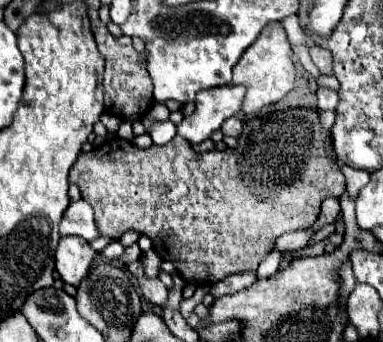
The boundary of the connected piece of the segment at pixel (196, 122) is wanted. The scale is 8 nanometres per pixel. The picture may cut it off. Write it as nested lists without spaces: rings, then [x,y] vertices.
[[[216,86],[214,90],[202,90],[196,94],[196,110],[190,118],[184,118],[176,128],[190,144],[204,142],[222,122],[240,112],[244,100],[244,86]]]

